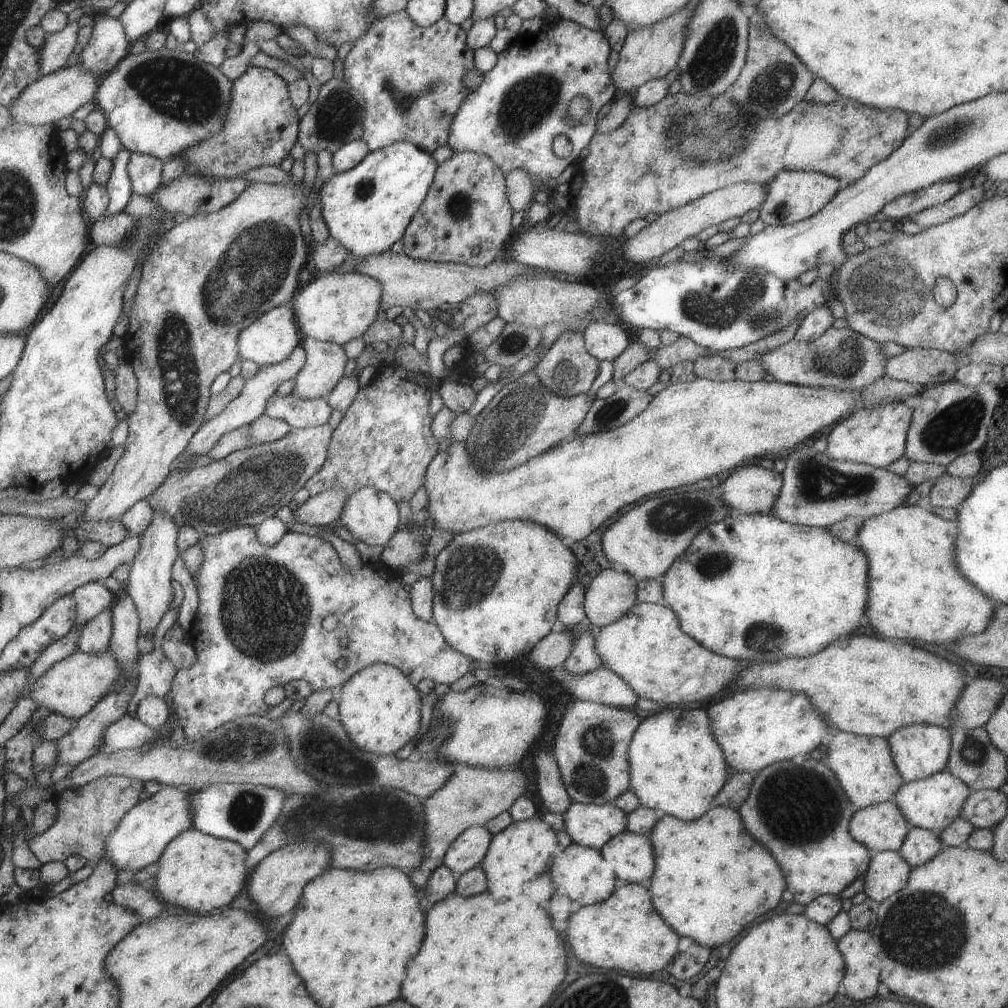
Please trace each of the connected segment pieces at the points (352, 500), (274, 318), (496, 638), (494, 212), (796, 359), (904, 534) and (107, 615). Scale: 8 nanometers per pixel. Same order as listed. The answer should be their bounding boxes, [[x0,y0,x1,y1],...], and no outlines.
[[340,486,400,547],[238,304,300,367],[431,520,577,667],[402,152,513,268],[758,327,888,392],[855,503,996,644],[79,603,114,655]]

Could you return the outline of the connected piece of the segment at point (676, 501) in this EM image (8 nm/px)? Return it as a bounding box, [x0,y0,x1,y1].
[602,490,730,580]

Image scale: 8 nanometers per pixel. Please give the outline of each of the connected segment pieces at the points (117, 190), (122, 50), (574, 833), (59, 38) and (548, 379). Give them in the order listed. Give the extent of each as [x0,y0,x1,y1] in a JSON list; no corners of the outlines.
[[104,148,133,218],[78,14,130,80],[562,802,627,849],[38,21,80,79],[533,331,599,398]]

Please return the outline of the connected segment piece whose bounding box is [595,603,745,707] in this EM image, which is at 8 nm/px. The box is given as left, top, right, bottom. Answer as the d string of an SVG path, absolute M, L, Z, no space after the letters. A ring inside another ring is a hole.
M638 603L616 622L596 630L595 649L602 664L624 679L638 696L654 700L658 706L676 706L702 702L720 694L733 684L733 678L745 667L742 662L725 657L704 648L695 638L688 636L678 624L678 617L670 606L654 603Z

